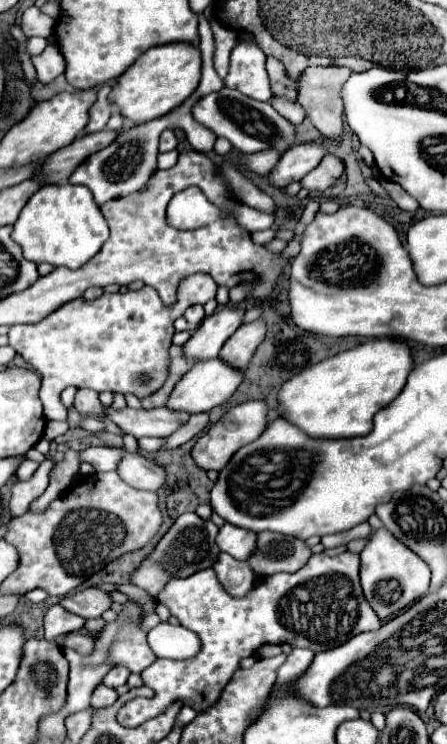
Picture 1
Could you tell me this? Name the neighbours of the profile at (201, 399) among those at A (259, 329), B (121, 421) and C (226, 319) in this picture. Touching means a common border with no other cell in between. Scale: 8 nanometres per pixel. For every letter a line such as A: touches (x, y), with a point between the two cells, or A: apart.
A: touches (229, 364)
B: touches (177, 411)
C: touches (206, 360)

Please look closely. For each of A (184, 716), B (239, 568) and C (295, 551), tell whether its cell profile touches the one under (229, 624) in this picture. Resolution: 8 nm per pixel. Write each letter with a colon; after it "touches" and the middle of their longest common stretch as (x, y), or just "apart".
A: touches (191, 707)
B: touches (226, 589)
C: touches (287, 572)

